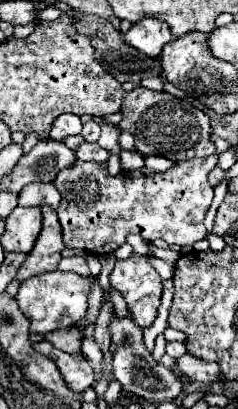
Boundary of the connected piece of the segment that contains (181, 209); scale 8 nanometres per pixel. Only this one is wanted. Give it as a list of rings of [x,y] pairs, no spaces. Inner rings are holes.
[[[217,154],[177,162],[163,174],[141,168],[109,176],[107,164],[77,160],[55,178],[55,186],[61,192],[57,216],[63,228],[65,246],[81,248],[95,256],[109,256],[125,242],[127,234],[139,234],[147,242],[163,238],[167,244],[177,246],[203,240],[207,234],[203,216],[213,200],[213,188],[207,182],[207,174],[215,164]]]

